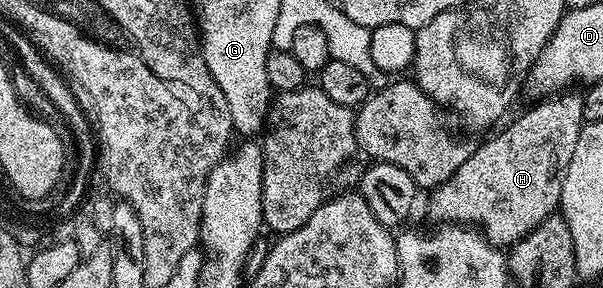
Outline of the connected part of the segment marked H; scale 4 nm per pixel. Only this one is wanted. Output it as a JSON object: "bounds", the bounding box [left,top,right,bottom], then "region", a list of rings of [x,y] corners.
{"bounds":[427,91,586,247],"region":[[[568,91],[563,95],[553,95],[547,99],[540,99],[535,102],[533,109],[528,109],[513,125],[505,127],[501,133],[493,132],[485,145],[480,145],[471,150],[466,159],[466,163],[462,163],[462,167],[458,171],[454,171],[454,175],[450,179],[446,179],[446,183],[436,186],[427,194],[428,197],[428,213],[433,217],[436,223],[471,223],[475,228],[483,233],[486,240],[491,245],[497,247],[511,247],[516,242],[521,241],[530,231],[534,231],[534,227],[538,227],[547,217],[553,216],[559,210],[560,196],[562,195],[562,179],[566,179],[566,167],[570,167],[570,159],[574,159],[574,147],[578,147],[578,135],[580,130],[584,128],[586,122],[584,119],[584,98],[579,92]]]}

